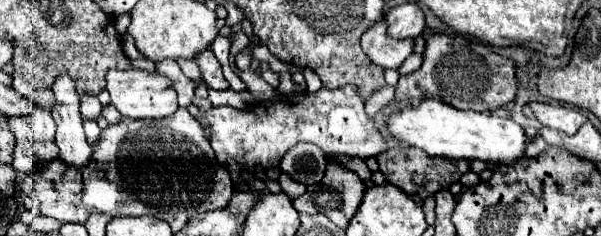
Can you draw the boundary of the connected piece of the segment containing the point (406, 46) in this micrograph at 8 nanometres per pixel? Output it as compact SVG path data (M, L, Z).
M381 19L363 33L363 51L375 65L383 69L399 69L401 63L413 53L413 41L393 39L387 35L387 27L383 27Z

